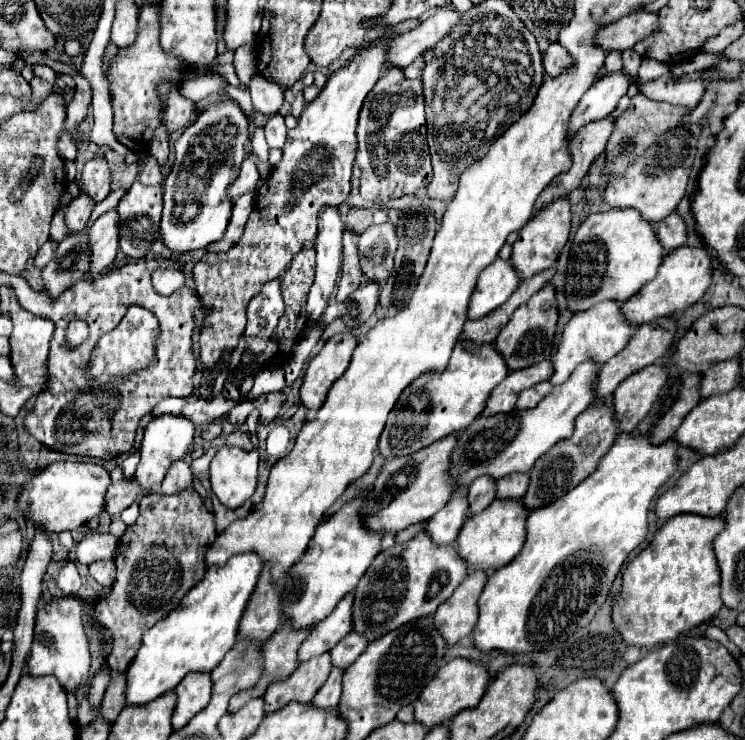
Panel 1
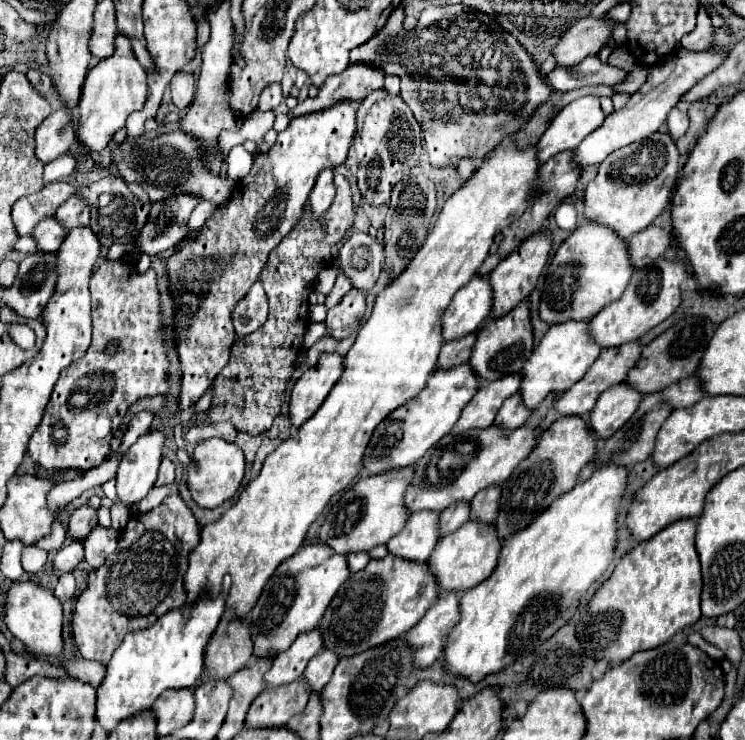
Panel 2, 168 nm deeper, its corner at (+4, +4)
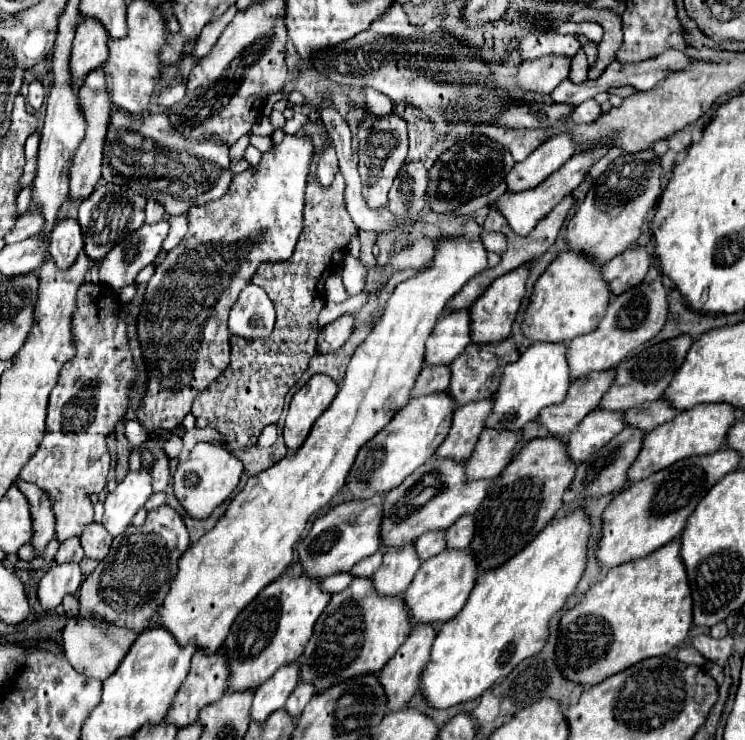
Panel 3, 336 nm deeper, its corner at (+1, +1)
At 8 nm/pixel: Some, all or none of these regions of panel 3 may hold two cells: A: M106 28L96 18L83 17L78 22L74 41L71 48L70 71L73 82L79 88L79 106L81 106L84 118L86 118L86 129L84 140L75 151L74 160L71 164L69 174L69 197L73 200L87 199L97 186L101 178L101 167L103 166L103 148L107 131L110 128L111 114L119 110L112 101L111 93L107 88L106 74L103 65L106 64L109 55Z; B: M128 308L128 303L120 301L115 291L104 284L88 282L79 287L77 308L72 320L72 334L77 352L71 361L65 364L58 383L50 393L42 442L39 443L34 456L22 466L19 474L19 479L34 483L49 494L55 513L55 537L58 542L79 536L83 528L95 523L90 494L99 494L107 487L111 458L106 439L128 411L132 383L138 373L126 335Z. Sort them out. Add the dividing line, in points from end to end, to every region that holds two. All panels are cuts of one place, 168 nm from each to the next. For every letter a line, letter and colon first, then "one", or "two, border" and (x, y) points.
A: two, border (102, 66), (94, 68), (81, 83)
B: one

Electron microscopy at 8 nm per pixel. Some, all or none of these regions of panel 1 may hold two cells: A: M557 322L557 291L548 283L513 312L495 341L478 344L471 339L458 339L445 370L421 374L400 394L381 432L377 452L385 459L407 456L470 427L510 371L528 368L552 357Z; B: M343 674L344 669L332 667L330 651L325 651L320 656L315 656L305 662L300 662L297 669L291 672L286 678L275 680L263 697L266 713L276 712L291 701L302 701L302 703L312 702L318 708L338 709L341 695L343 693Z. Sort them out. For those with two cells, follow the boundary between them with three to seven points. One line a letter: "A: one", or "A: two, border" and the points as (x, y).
A: two, border (494, 341), (494, 345), (502, 354), (510, 370)
B: two, border (332, 667), (325, 681), (314, 693), (312, 701)

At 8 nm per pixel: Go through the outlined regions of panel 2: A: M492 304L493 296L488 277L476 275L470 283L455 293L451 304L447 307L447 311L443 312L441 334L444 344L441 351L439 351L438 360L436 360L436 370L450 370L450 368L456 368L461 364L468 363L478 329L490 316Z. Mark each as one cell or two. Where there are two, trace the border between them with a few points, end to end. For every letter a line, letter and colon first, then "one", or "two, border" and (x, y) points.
A: two, border (477, 331), (475, 330), (444, 343)

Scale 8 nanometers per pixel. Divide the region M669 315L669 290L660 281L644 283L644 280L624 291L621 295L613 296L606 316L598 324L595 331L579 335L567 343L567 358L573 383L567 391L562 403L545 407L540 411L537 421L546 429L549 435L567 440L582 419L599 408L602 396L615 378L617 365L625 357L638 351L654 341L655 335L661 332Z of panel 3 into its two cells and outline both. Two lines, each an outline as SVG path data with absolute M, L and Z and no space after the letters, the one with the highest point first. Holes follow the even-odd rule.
M643 280L637 287L613 296L606 316L603 316L597 329L586 335L579 335L567 343L566 355L571 379L585 378L585 375L596 371L617 368L622 359L654 341L655 335L661 332L668 320L668 315L669 290L660 281L644 283Z
M617 368L596 371L585 375L585 378L573 380L562 403L545 407L540 411L537 421L542 429L546 429L549 435L566 441L582 419L590 411L599 408L599 402L611 386L616 372Z

